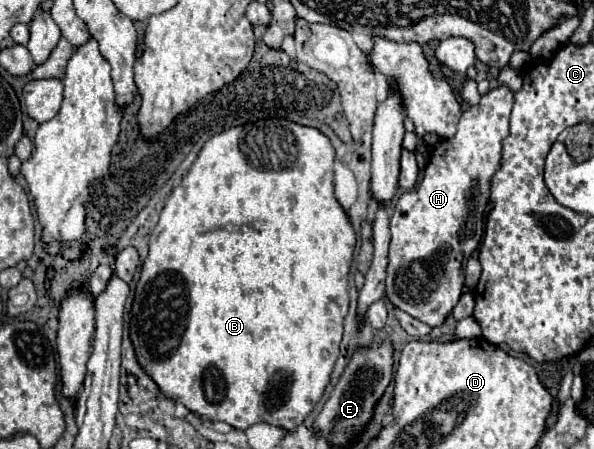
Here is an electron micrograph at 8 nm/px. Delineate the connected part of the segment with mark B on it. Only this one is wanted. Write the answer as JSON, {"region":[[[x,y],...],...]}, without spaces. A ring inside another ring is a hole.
{"region":[[[286,119],[256,121],[250,125],[238,125],[210,137],[198,159],[192,163],[188,175],[168,197],[160,221],[150,235],[150,253],[142,263],[142,275],[136,285],[136,295],[130,311],[130,341],[136,351],[136,359],[144,373],[160,385],[160,391],[182,403],[188,411],[196,413],[204,421],[224,421],[234,429],[248,429],[254,423],[268,423],[292,433],[312,413],[322,399],[330,381],[330,373],[338,359],[338,347],[342,339],[342,323],[348,313],[348,271],[354,255],[354,229],[346,211],[334,197],[332,187],[334,147],[326,135],[318,129],[302,127]]]}

